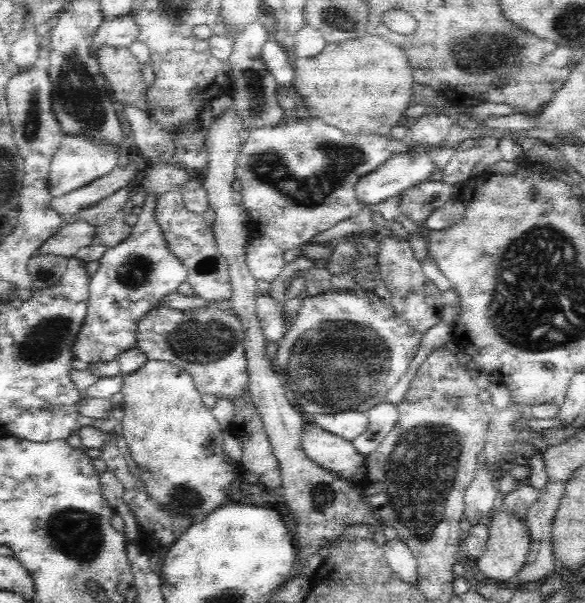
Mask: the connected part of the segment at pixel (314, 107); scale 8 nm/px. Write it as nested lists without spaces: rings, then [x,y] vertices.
[[[373,34],[364,38],[348,40],[348,44],[328,44],[314,58],[294,59],[293,87],[302,97],[302,104],[310,116],[322,119],[328,126],[338,128],[344,134],[372,134],[390,136],[390,130],[400,124],[408,102],[413,98],[413,70],[408,66],[404,51],[396,48],[392,42],[382,40]]]

